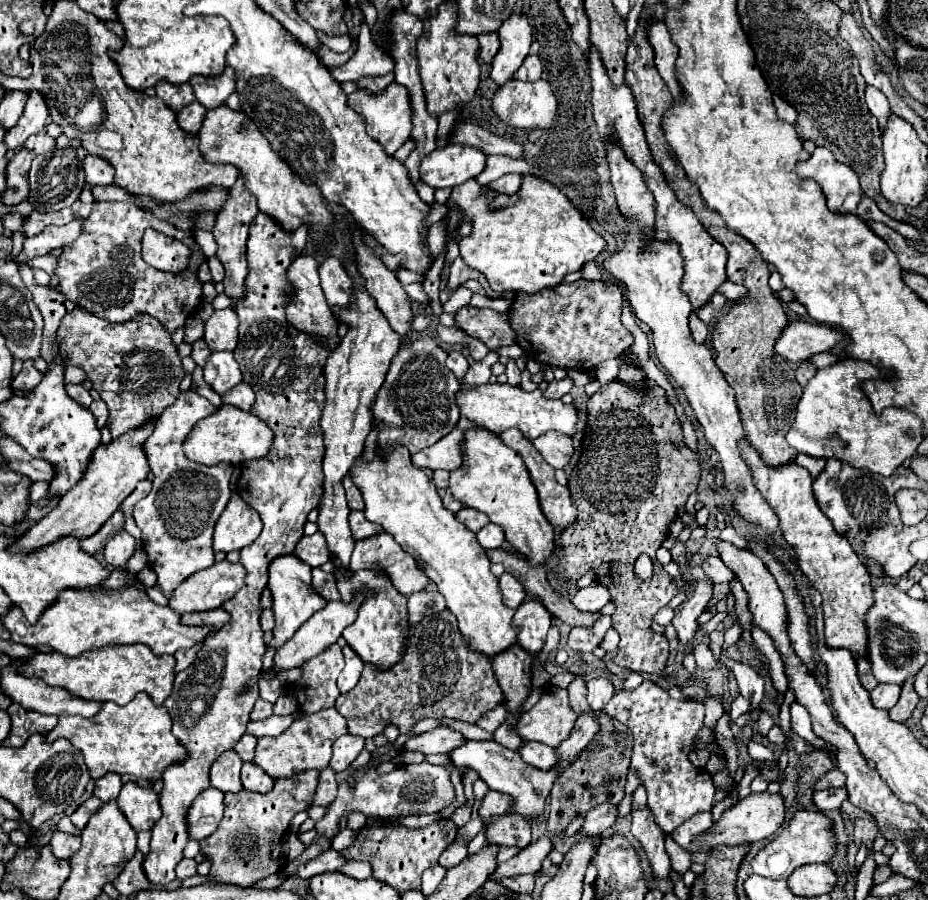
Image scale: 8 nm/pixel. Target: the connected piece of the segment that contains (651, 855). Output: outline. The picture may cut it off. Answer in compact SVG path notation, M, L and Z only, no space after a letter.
M648 807L632 811L632 835L642 843L658 879L666 879L670 873L670 857L664 849L666 833L656 825L654 815Z

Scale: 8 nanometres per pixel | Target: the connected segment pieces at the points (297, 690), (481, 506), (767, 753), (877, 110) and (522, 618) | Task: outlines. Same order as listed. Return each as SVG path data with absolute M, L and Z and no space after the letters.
M330 645L324 653L312 657L300 667L302 677L286 685L286 689L290 689L298 699L302 713L316 713L318 709L336 703L340 695L336 679L342 667L344 667L344 657L338 645Z
M468 429L464 439L466 461L462 469L450 473L450 489L454 499L464 507L482 511L488 519L504 529L506 541L512 549L524 555L532 567L544 565L546 559L554 553L554 527L546 521L536 489L530 481L528 469L510 447L502 445L500 437L486 429Z
M755 741L748 744L748 754L753 761L774 762L776 760L774 753L770 749Z
M870 85L866 87L866 105L868 109L872 111L872 115L878 119L878 125L880 125L880 131L886 129L886 123L888 123L888 117L890 117L890 105L884 97L884 93L880 93L878 89L872 89Z
M538 599L524 601L514 615L514 625L520 629L518 643L528 653L538 653L546 643L546 633L550 629L552 615L544 609Z

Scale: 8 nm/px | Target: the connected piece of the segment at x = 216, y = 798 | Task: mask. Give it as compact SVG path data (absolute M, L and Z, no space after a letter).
M210 787L202 791L190 809L186 811L186 825L190 831L190 839L206 839L214 829L218 829L218 823L222 821L224 813L224 793L218 793L218 789Z

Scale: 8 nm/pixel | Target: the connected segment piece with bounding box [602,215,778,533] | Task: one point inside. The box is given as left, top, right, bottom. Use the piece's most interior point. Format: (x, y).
(652, 278)

